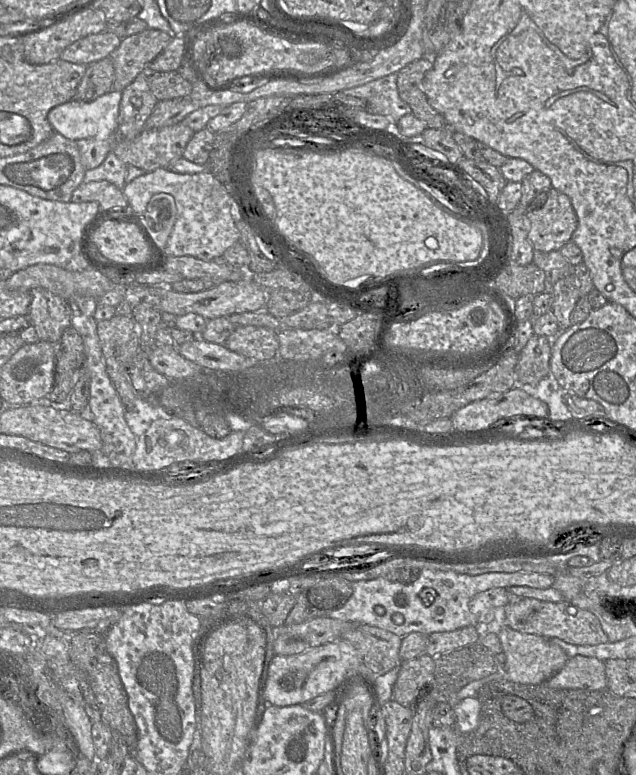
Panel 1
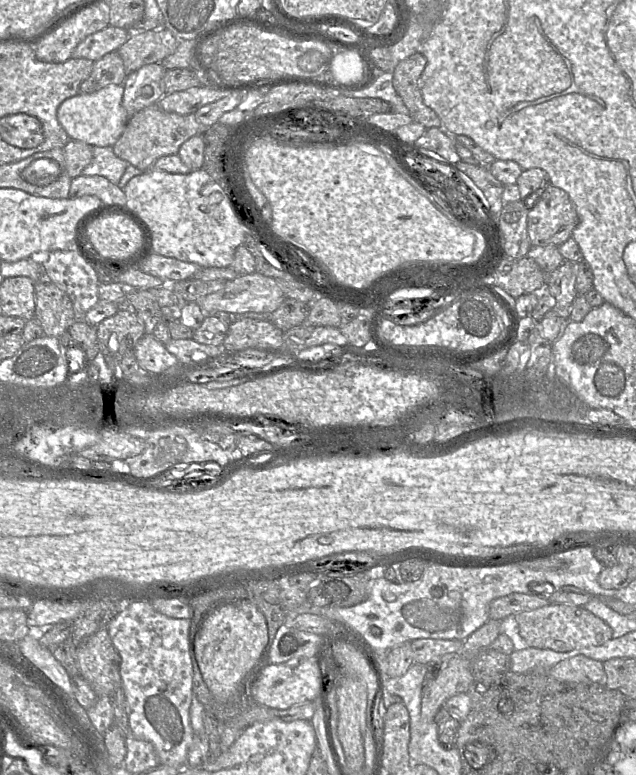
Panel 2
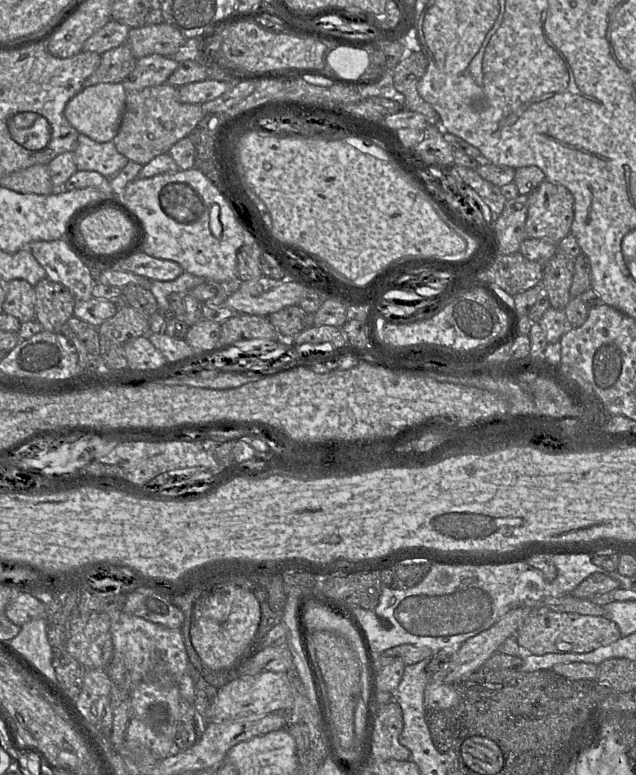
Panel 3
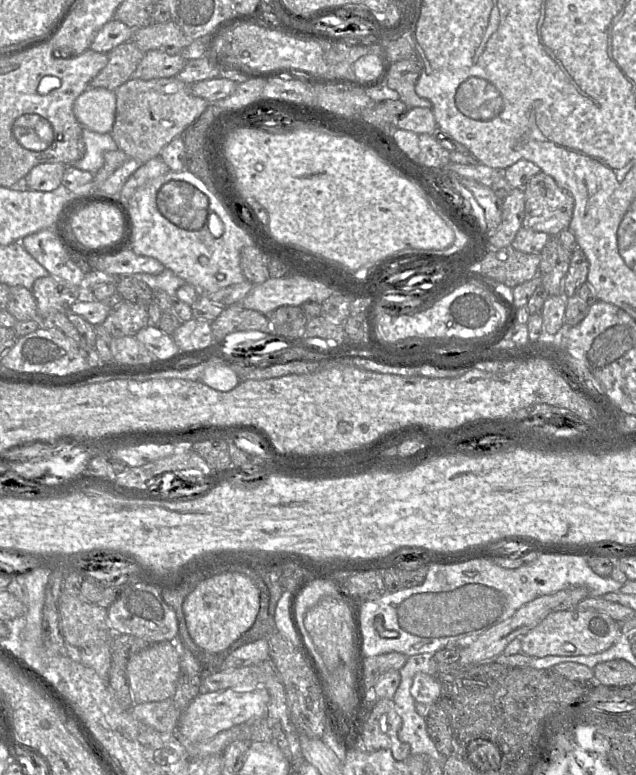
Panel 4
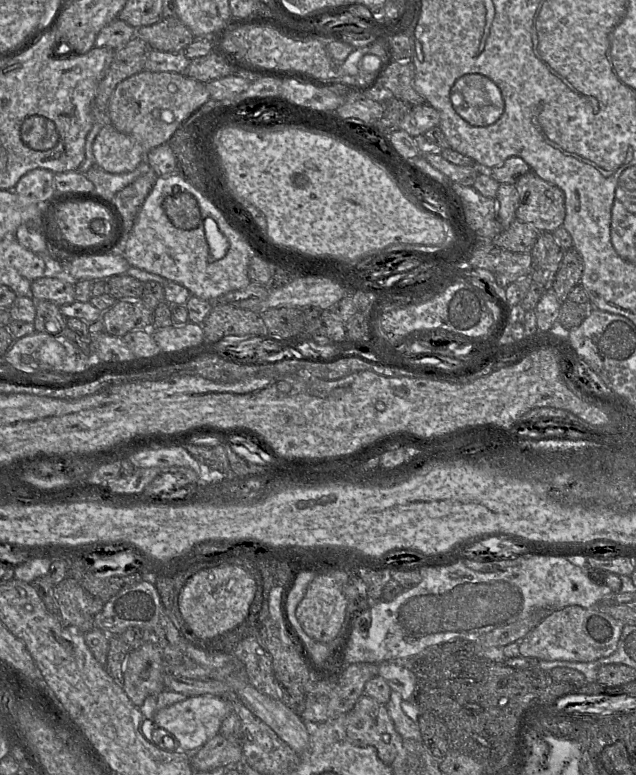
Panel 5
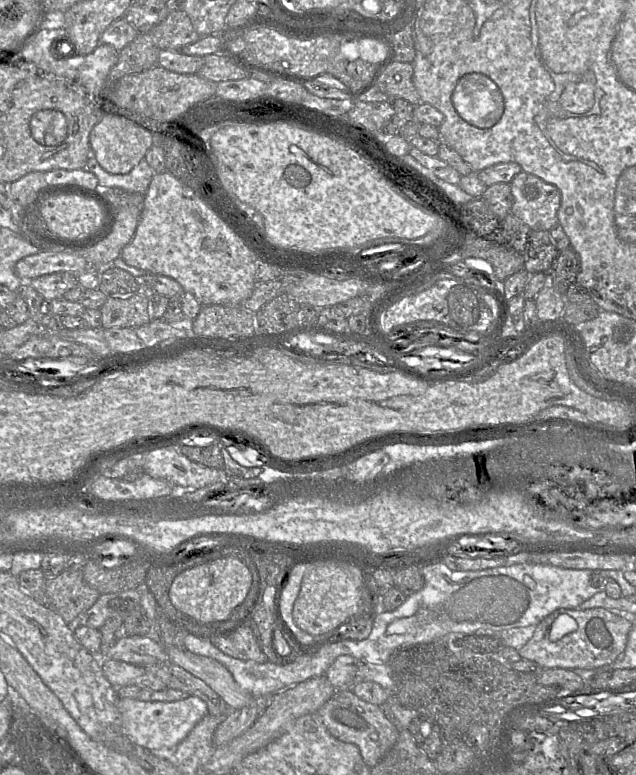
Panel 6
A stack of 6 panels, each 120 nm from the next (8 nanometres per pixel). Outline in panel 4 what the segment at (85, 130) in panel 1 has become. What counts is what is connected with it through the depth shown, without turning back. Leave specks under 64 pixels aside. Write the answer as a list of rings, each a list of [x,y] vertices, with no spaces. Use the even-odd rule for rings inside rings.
[[[88,87],[74,102],[73,112],[82,125],[97,133],[110,133],[116,115],[114,90]]]

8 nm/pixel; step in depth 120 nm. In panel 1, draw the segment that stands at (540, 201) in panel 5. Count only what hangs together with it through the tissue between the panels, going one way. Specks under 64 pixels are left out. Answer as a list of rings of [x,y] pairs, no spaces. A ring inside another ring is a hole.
[[[551,188],[540,208],[528,212],[528,239],[535,251],[550,252],[572,241],[577,215],[567,195]]]

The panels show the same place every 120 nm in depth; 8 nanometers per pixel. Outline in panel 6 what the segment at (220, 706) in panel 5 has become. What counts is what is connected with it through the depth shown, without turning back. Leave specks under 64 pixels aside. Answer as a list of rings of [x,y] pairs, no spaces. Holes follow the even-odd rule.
[[[188,696],[174,702],[144,702],[138,699],[118,698],[125,734],[136,745],[149,751],[174,749],[191,732],[194,726],[208,714],[207,704],[197,696]]]

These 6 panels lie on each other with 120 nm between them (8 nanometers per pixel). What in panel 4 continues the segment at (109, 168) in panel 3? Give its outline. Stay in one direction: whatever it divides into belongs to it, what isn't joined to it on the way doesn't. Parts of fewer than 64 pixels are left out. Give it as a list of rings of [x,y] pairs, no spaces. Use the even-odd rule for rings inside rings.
[[[83,128],[85,155],[73,165],[77,169],[96,173],[104,164],[104,153],[119,149],[110,133],[97,133]]]

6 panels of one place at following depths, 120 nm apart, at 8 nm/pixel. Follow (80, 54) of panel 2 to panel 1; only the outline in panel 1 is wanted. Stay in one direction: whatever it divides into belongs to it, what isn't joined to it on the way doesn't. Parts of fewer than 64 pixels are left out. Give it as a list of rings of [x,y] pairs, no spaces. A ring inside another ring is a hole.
[[[110,31],[90,34],[67,46],[60,59],[74,64],[88,65],[109,55],[119,46],[121,39]]]

